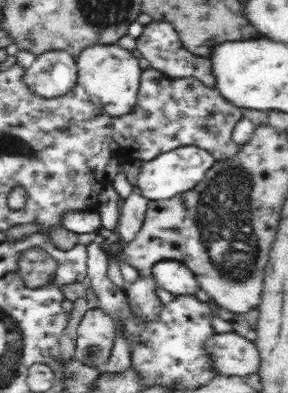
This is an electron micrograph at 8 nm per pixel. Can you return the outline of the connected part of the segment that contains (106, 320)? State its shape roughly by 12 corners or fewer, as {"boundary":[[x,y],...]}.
{"boundary":[[101,309],[85,312],[74,356],[101,368],[116,326]]}

